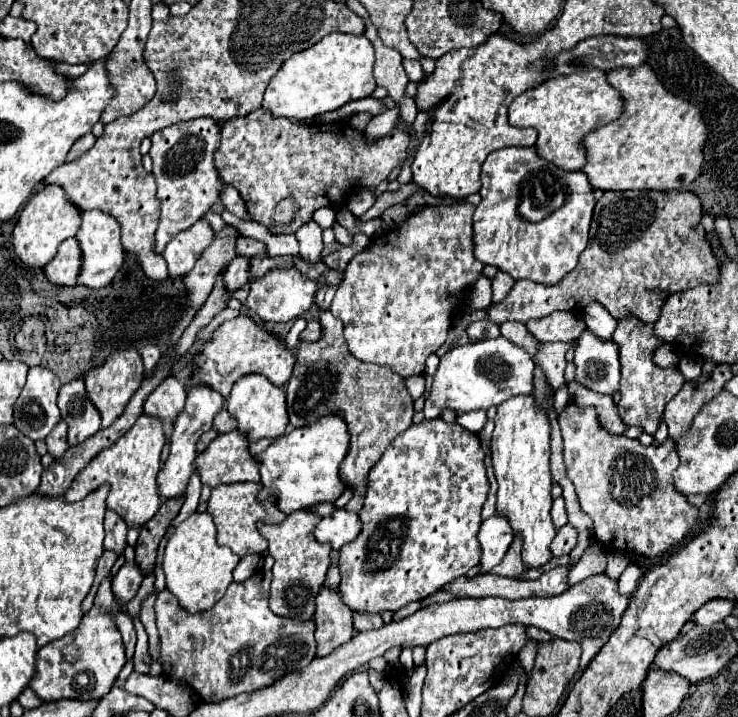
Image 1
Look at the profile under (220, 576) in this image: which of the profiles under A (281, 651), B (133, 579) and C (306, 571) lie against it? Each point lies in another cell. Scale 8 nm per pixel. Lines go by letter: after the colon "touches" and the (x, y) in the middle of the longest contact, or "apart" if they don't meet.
A: touches (199, 610)
B: apart
C: apart

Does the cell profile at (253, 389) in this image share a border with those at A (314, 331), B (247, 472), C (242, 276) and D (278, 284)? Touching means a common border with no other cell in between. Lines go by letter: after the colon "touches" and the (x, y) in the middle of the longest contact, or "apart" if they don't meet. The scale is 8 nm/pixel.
A: apart
B: touches (244, 434)
C: apart
D: apart

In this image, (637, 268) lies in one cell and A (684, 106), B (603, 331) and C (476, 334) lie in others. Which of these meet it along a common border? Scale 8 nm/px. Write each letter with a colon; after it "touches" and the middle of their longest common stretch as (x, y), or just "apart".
A: touches (645, 189)
B: touches (601, 305)
C: touches (492, 322)

